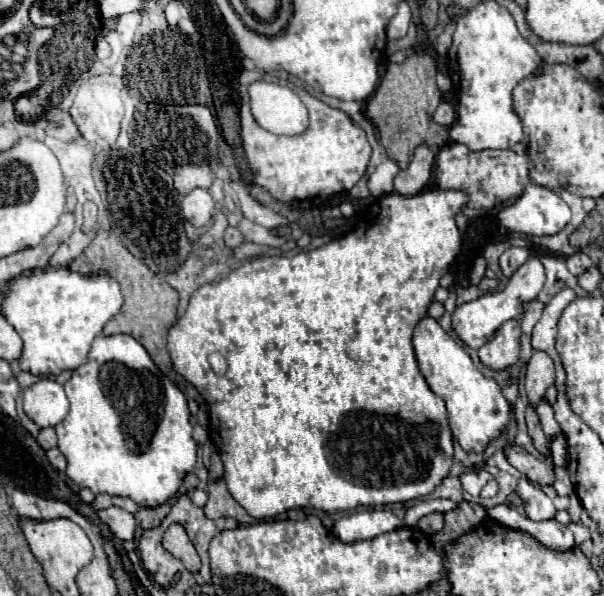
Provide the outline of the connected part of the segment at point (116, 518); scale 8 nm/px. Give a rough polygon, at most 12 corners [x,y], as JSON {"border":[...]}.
{"border":[[118,506],[98,512],[120,540],[134,540],[136,520]]}

